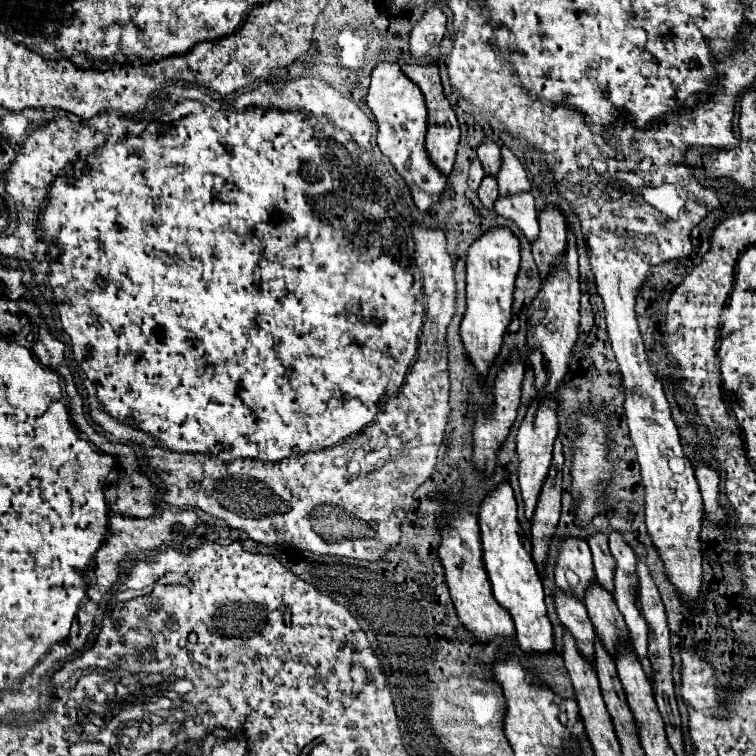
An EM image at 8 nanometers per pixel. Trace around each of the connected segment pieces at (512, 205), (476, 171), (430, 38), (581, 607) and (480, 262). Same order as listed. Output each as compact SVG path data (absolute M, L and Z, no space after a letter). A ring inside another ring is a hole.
M521 192L515 196L499 196L495 200L495 212L505 216L507 220L513 220L523 230L529 242L537 238L539 222L537 222L537 210L531 192Z
M475 158L471 162L471 168L469 168L469 188L471 190L477 190L479 184L481 184L481 180L483 180L483 176L485 176L485 172L481 168L481 162Z
M429 8L411 30L411 54L423 56L433 46L437 46L443 40L445 24L447 16L441 12L441 8Z
M555 592L555 604L561 624L571 632L577 642L577 650L593 664L595 658L595 628L587 616L587 608L581 600L571 598L565 592Z
M503 226L483 232L467 250L467 312L461 322L461 338L471 364L483 378L501 350L503 334L511 322L515 276L519 270L519 240Z

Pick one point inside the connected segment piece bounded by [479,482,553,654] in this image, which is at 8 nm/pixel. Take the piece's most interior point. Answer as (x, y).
(516, 585)

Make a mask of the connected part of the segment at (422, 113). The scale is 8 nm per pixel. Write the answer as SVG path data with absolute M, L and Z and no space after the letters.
M381 62L371 72L367 106L371 108L377 120L377 144L381 152L393 162L395 170L405 178L417 208L421 212L429 212L429 208L439 202L447 178L443 176L443 172L439 172L439 168L435 168L435 164L431 164L431 158L425 150L427 108L419 86L403 74L399 64Z

